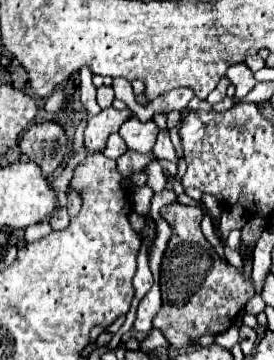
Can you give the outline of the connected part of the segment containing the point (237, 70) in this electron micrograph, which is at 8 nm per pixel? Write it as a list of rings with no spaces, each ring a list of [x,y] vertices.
[[[244,64],[230,66],[228,72],[226,72],[226,78],[230,80],[230,84],[234,84],[234,88],[236,88],[236,96],[238,96],[238,98],[244,98],[244,96],[256,86],[254,74],[252,74]]]

